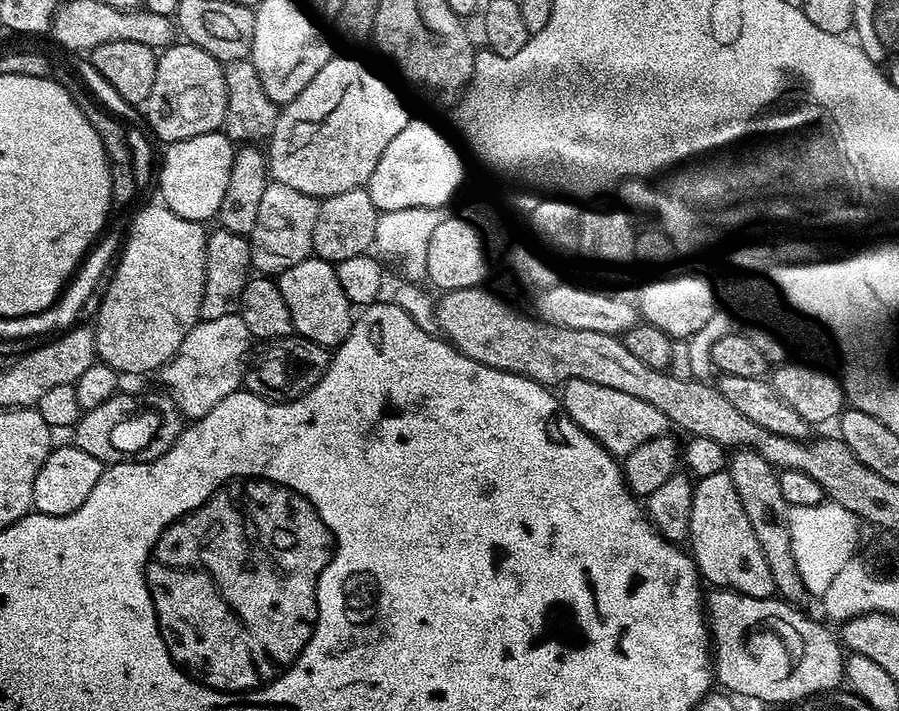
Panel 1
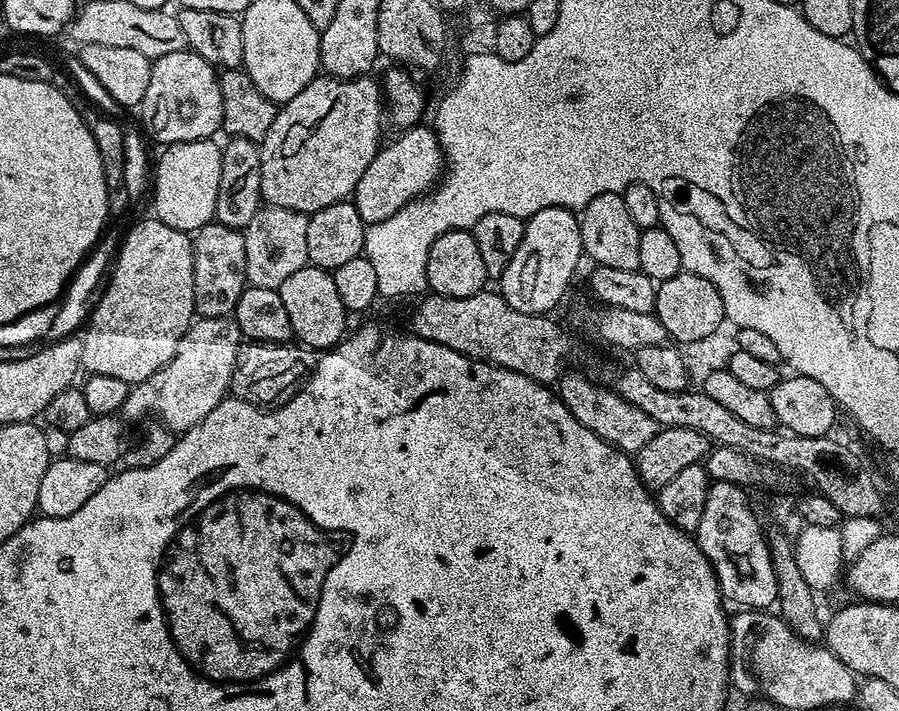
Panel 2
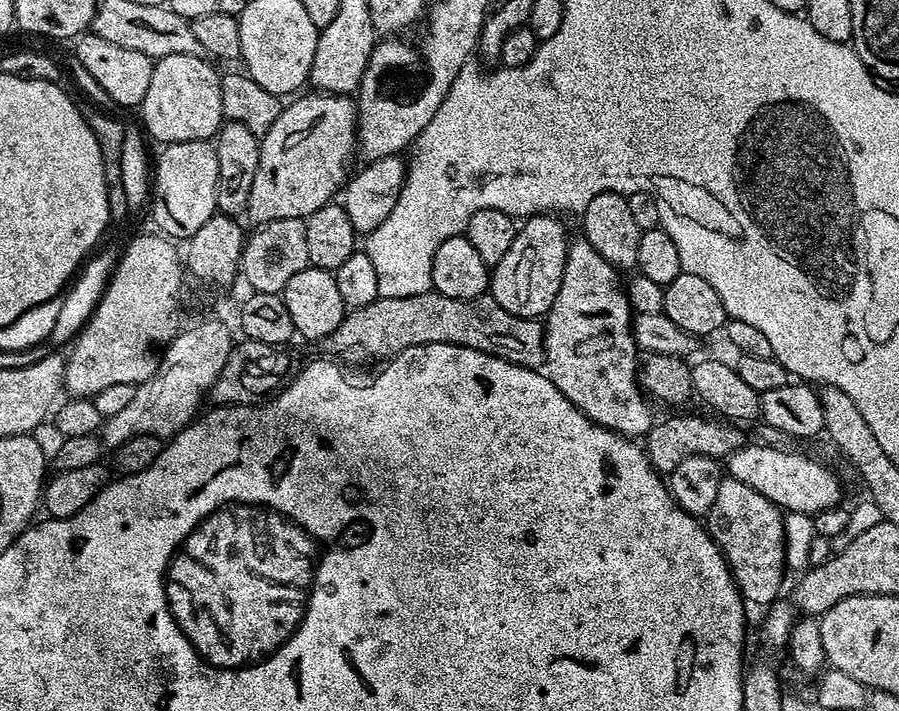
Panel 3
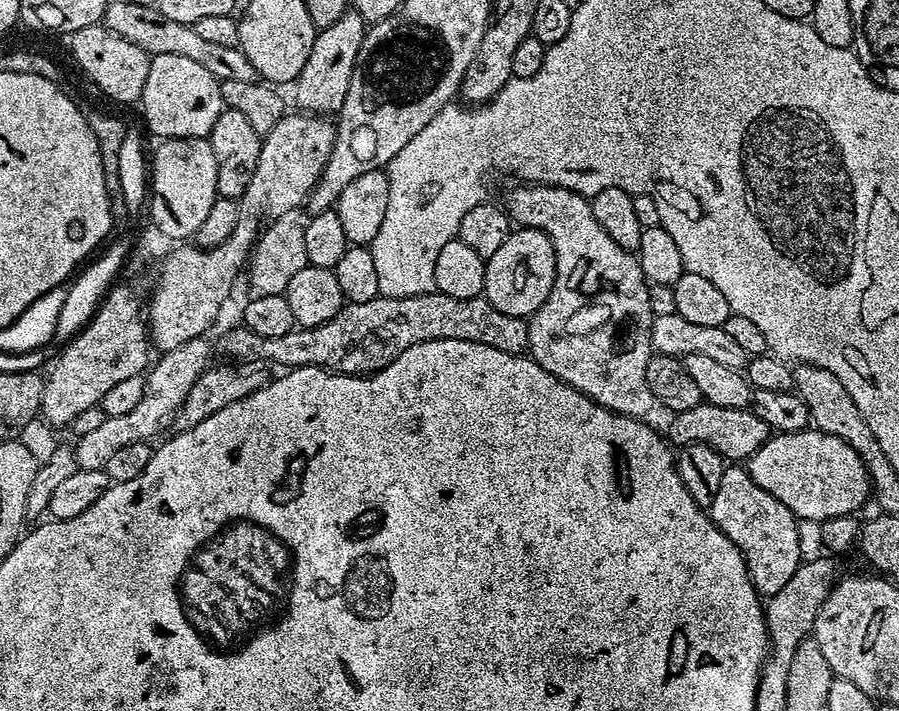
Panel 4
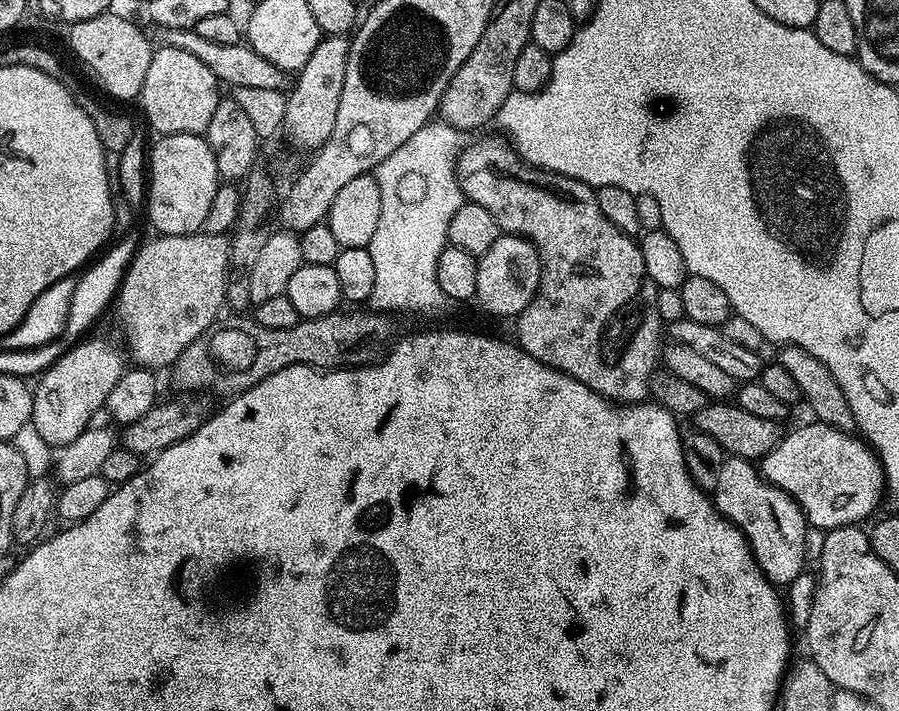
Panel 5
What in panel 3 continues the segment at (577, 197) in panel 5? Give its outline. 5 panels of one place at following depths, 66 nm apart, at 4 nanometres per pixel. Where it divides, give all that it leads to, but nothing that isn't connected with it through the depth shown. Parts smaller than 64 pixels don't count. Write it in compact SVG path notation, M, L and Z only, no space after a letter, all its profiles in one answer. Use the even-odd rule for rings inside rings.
M577 238L569 243L562 286L558 286L558 298L554 298L554 306L550 306L547 316L542 320L543 367L554 386L558 386L558 390L562 390L562 394L566 394L566 398L570 398L570 402L582 410L582 414L590 417L593 424L601 424L603 428L629 438L644 438L652 429L654 417L638 379L638 349L632 333L634 313L627 295L622 291L620 276L618 269L606 262L606 258L602 258L602 254L598 254L588 240Z

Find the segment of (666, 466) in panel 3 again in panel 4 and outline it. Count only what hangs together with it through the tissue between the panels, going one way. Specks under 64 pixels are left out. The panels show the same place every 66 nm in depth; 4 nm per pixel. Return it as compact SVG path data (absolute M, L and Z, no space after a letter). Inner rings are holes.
M701 402L690 410L682 410L681 413L671 417L666 436L673 445L685 446L692 443L704 443L720 452L728 462L744 462L766 443L770 430L758 414L754 414L751 407L738 410L726 410L722 406L714 406Z

